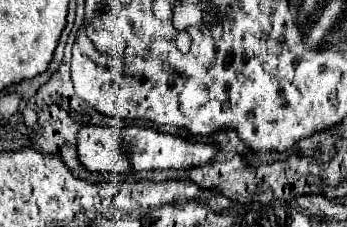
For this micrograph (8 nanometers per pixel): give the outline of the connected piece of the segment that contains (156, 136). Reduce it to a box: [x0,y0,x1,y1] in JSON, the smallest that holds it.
[77,126,217,172]

